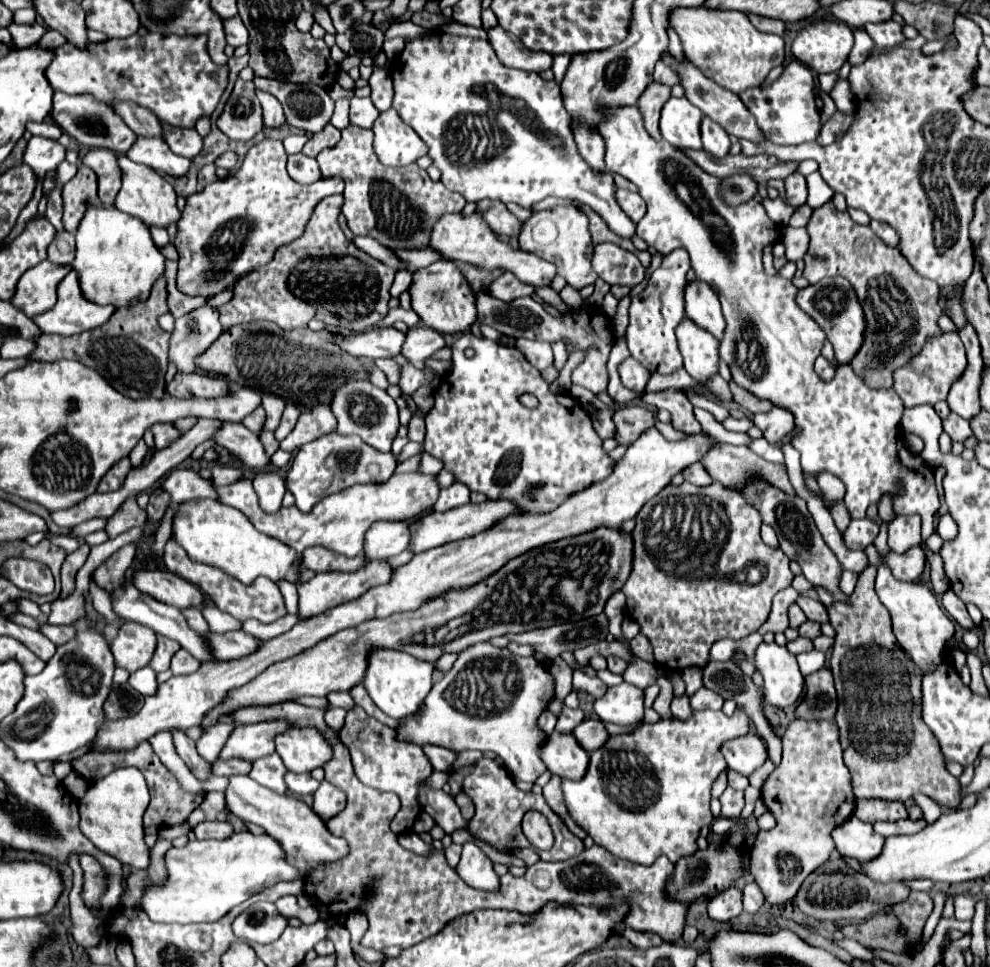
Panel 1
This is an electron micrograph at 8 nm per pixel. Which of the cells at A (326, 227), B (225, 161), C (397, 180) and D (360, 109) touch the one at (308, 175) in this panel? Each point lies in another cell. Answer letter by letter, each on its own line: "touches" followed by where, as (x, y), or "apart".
A: apart
B: apart
C: touches (319, 167)
D: apart

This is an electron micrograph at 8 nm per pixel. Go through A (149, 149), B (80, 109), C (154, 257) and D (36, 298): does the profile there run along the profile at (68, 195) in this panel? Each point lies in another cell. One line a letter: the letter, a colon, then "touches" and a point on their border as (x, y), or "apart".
A: apart
B: apart
C: touches (84, 213)
D: apart

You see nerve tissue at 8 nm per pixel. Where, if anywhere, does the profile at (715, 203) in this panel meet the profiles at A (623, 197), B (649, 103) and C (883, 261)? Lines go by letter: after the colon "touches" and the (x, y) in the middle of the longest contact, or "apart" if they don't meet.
A: touches (645, 205)
B: touches (645, 126)
C: touches (865, 380)

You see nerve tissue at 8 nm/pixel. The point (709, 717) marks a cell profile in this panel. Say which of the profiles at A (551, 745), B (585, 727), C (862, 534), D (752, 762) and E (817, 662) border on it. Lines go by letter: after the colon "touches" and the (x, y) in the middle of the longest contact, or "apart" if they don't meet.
A: touches (583, 774)
B: touches (601, 746)
C: apart
D: touches (726, 741)
E: apart

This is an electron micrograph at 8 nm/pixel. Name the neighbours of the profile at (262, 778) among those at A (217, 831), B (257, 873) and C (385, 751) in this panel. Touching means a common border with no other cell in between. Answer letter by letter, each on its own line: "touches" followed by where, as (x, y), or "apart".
A: apart
B: apart
C: apart

